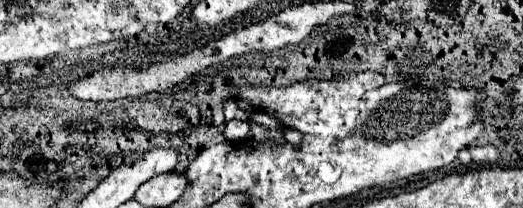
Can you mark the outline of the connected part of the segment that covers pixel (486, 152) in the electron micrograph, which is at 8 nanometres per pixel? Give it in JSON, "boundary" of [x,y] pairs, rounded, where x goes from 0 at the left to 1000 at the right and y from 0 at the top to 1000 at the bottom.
{"boundary":[[[927,697],[927,707],[901,707],[901,755],[904,774],[920,774],[920,784],[950,784],[954,764],[954,716],[943,697]]]}

